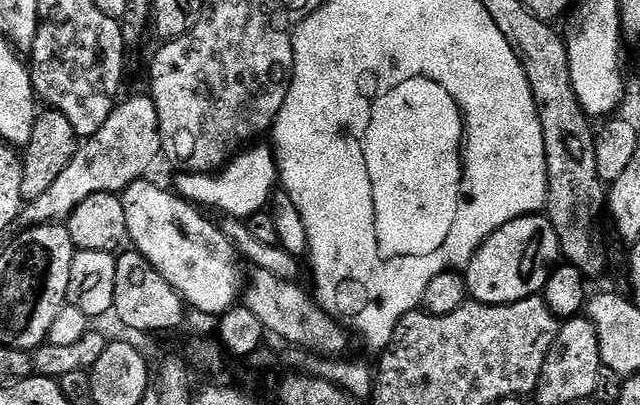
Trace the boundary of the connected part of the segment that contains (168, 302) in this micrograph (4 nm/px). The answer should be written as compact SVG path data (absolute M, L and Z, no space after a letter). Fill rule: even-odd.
M136 251L122 252L117 257L115 267L115 299L113 313L129 329L137 333L165 333L168 329L177 329L185 321L187 306L181 299L181 294L143 259Z

